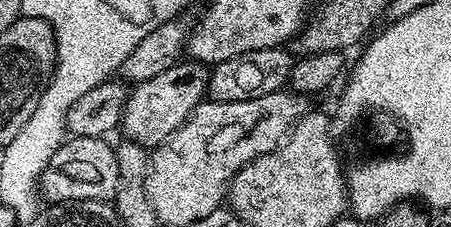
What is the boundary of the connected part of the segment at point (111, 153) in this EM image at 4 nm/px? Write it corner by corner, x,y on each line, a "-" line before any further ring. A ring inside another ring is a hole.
71,136
49,160
45,172
40,176
37,186
47,193
47,202
66,204
69,202
111,202
117,192
119,173
115,146
107,143
106,137
80,138

